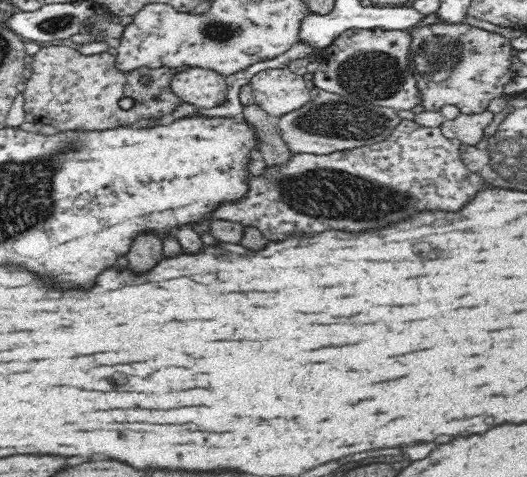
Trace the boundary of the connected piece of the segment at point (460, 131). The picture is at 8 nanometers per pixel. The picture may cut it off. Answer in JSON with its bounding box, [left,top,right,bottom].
[438,113,493,146]

